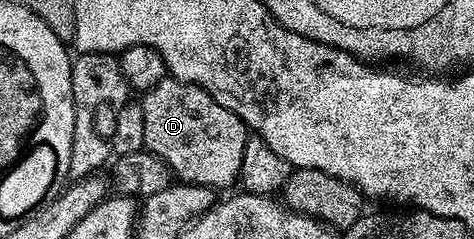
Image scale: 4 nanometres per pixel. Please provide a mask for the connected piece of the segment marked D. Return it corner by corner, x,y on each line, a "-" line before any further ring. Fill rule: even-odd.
165,77
161,84
146,91
141,98
145,112
145,140
143,145
150,154
161,159
179,182
191,182
195,186
235,186
241,172
241,155
249,137
247,125
229,108
217,104
209,92
192,82
178,82
173,77

